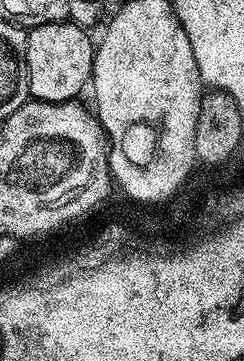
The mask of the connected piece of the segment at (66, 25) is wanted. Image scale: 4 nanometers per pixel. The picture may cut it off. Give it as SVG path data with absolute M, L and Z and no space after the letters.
M69 19L51 24L36 24L26 34L26 57L28 58L28 78L30 79L30 95L35 100L44 102L73 101L82 91L87 91L94 74L95 41L90 41L91 33L87 29L71 24Z

